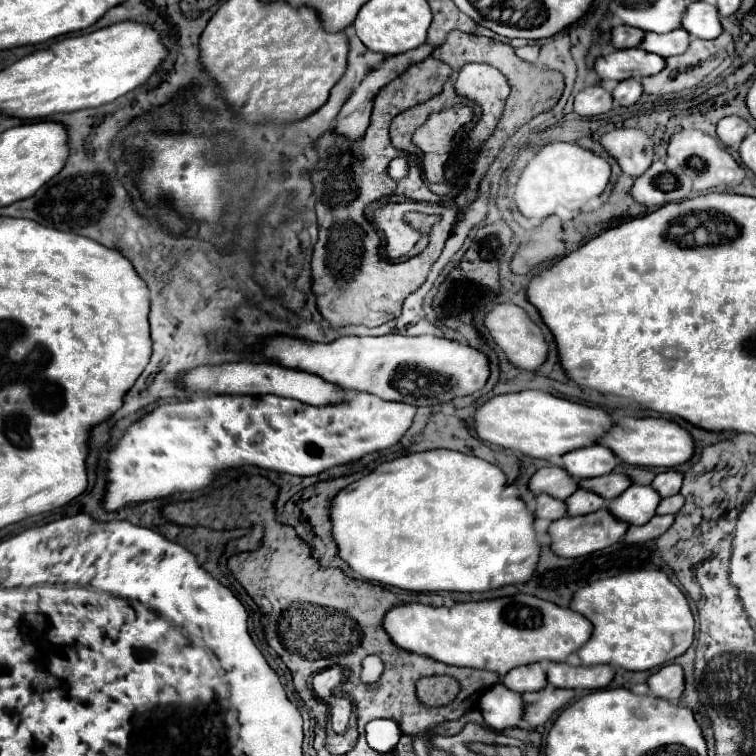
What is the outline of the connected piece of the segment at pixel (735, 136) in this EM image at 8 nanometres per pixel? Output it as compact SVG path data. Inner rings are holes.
M723 117L717 123L717 135L721 143L729 147L737 147L745 139L747 131L749 131L749 123L741 117Z

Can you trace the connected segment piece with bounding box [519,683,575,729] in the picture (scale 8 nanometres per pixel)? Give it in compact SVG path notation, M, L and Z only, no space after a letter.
M547 683L545 689L523 693L521 697L523 697L523 719L519 725L529 729L529 727L543 725L557 709L571 703L575 693L573 689L557 689Z

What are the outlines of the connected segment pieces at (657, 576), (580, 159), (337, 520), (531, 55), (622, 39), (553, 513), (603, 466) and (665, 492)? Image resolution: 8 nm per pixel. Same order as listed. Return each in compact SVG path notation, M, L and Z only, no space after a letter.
M637 569L625 571L615 577L607 577L601 581L595 581L587 587L581 587L569 607L583 617L587 617L593 625L591 639L577 651L583 665L597 665L597 663L609 663L613 667L623 667L629 671L647 671L653 667L661 667L667 661L673 661L675 657L683 655L689 645L693 643L693 613L689 607L687 597L681 593L677 585L669 581L667 574L655 569Z
M547 143L523 169L515 187L515 205L525 217L545 219L557 207L577 211L591 197L599 197L609 183L611 167L603 157L575 145L575 143Z
M433 449L423 453L413 453L405 457L397 457L393 461L385 461L377 465L369 475L361 477L359 481L353 481L349 487L341 489L337 493L337 499L333 499L333 511L331 511L331 523L333 523L333 539L339 549L339 557L363 579L377 581L383 585L393 585L407 591L463 591L463 593L481 593L499 589L503 585L511 583L525 583L537 565L539 555L539 543L533 529L533 513L525 507L525 503L517 497L503 497L505 487L505 475L497 465L491 465L479 457L465 455L459 451L449 449Z
M525 45L525 47L517 49L515 53L517 53L521 59L529 61L529 63L537 63L537 57L539 57L539 47L537 47L537 45Z
M617 25L611 29L611 43L615 49L629 49L629 47L637 47L643 41L643 31L629 27L629 25Z
M537 495L537 503L535 503L535 519L561 519L567 511L565 511L565 503L559 499L553 499L551 495Z
M603 445L581 447L581 449L565 453L561 459L563 459L565 471L569 475L573 475L573 479L577 479L577 481L607 475L617 465L615 455Z
M665 471L665 473L659 473L653 479L653 489L665 499L665 497L677 495L679 489L681 489L681 483L683 483L683 475L681 473L677 473L677 471Z

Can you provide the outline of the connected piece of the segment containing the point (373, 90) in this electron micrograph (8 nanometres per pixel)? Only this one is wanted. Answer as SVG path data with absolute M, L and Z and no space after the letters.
M427 43L425 45L421 45L421 47L417 47L417 49L413 49L413 51L409 51L409 53L405 53L405 55L395 55L395 57L387 57L377 69L373 69L373 71L369 71L367 73L367 77L353 89L353 93L349 95L349 99L345 101L345 105L341 107L341 111L339 111L339 115L337 115L337 121L335 121L335 131L339 133L339 135L345 135L347 139L353 139L353 141L359 141L363 135L365 135L365 129L367 129L367 125L369 125L369 117L371 117L371 107L373 107L373 99L375 99L375 95L379 93L379 89L381 87L385 87L389 81L393 81L397 75L401 75L409 65L413 65L413 63L417 63L417 61L421 61L421 59L425 59L425 57L429 57L431 53L433 53L433 49L435 47L429 47Z

